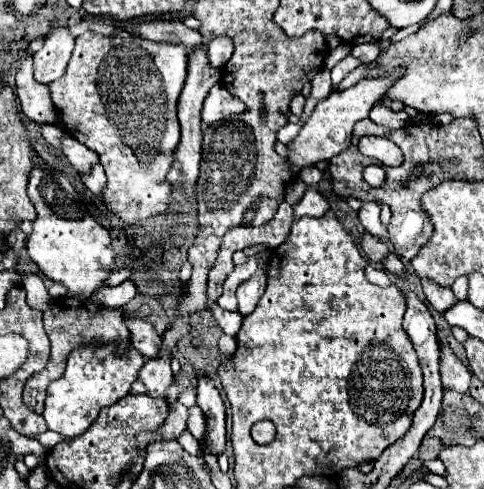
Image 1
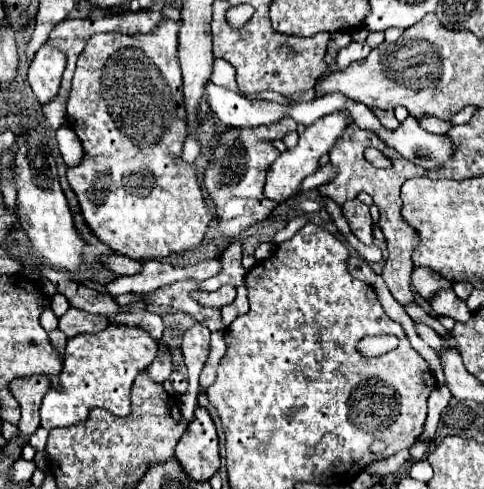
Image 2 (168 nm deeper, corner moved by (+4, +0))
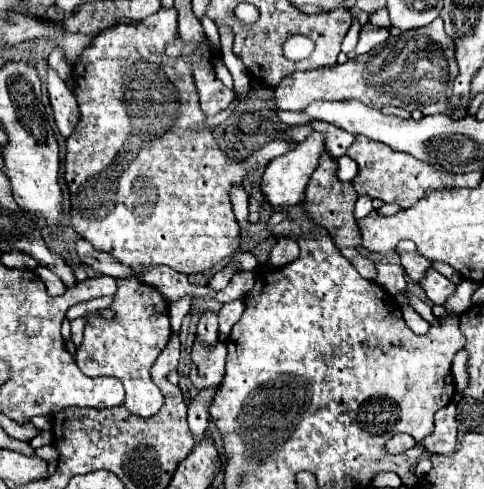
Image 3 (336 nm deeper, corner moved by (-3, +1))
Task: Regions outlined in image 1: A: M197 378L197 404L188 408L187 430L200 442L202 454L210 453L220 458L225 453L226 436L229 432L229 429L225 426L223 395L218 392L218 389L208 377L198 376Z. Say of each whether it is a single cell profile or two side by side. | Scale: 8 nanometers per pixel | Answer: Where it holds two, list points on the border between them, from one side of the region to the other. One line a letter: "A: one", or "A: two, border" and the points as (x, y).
A: two, border (197, 404), (205, 420), (205, 433), (201, 442)

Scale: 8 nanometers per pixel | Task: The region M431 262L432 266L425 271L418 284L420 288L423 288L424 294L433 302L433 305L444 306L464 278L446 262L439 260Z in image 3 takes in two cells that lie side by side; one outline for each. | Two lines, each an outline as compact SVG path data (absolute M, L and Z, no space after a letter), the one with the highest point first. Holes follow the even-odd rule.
M439 260L431 262L431 267L434 268L434 270L437 270L437 272L441 273L443 276L448 278L448 280L451 280L453 284L456 284L456 286L461 284L461 282L463 281L464 278L461 276L461 274L455 271L455 269L453 269L450 264Z
M432 267L425 271L423 278L419 280L418 284L420 288L423 288L424 294L433 302L433 305L440 304L441 306L445 305L455 288L457 288L455 283L453 284L451 280L448 280L448 278Z

